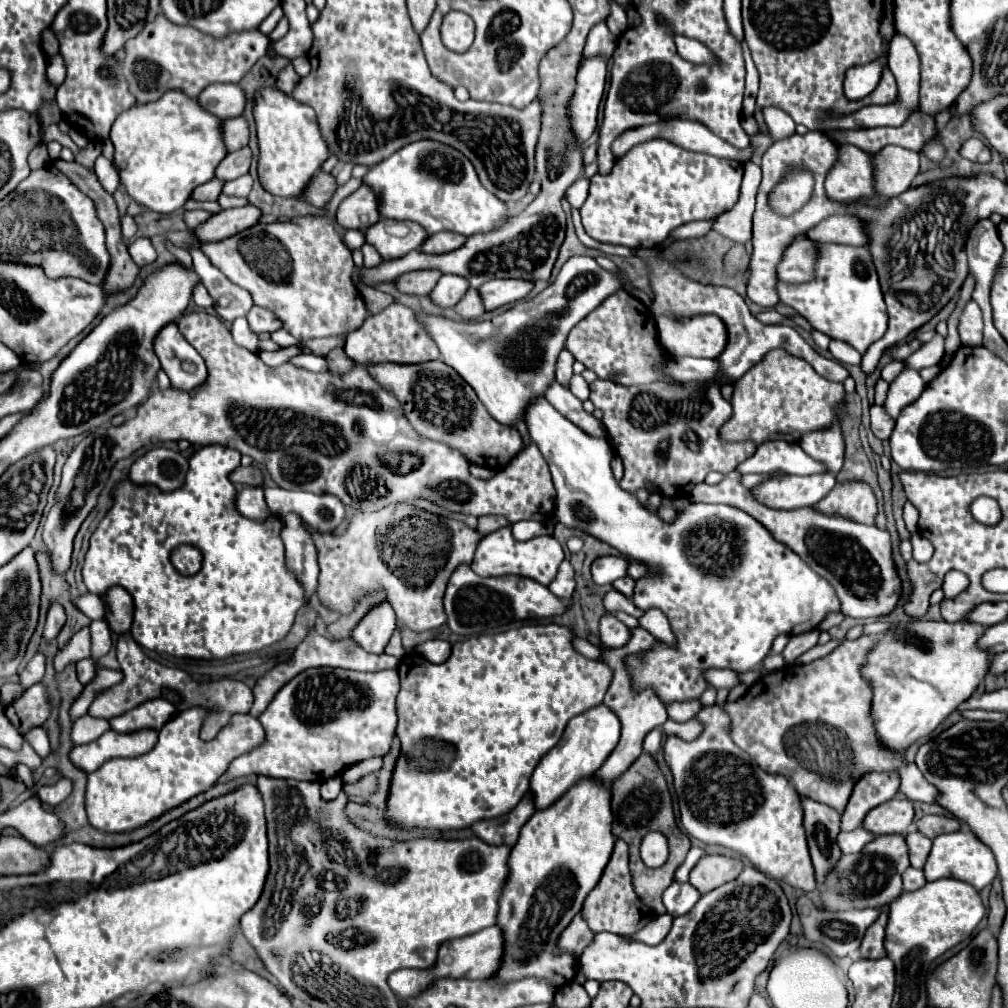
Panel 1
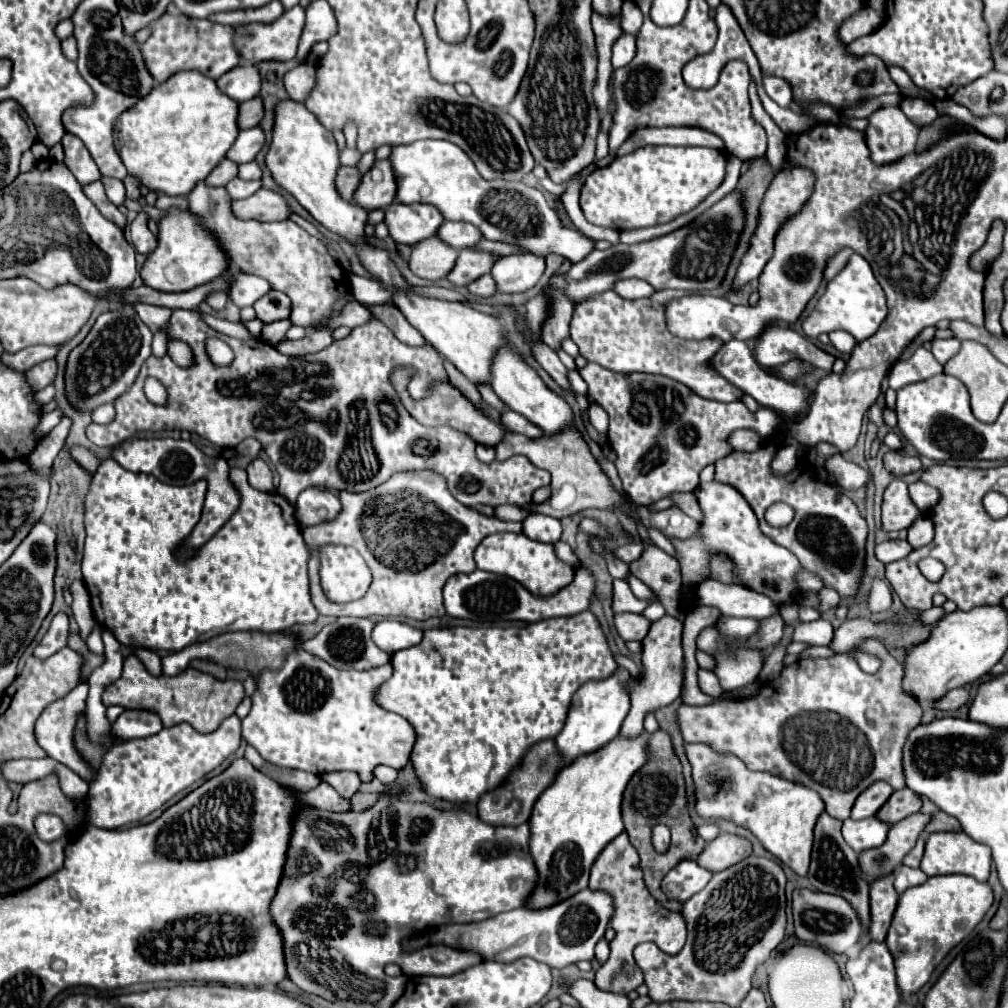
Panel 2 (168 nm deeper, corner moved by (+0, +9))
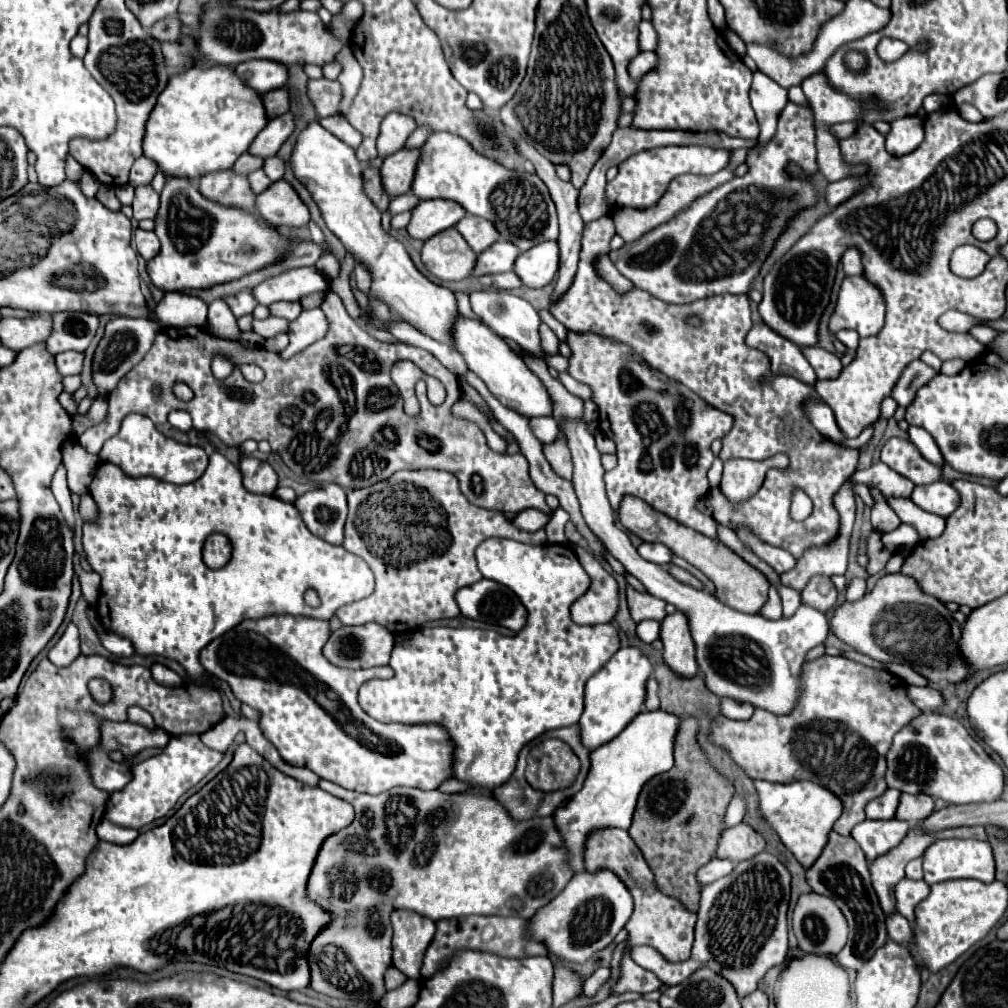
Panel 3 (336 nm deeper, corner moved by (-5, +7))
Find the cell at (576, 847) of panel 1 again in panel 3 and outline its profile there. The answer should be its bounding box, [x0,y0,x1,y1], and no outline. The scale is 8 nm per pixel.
[555,711,679,871]

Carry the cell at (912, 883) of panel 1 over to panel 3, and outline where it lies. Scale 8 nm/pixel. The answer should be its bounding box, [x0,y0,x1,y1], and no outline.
[895,879,929,921]

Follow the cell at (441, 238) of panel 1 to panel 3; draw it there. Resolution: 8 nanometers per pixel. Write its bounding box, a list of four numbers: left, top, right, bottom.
[455,215,499,253]

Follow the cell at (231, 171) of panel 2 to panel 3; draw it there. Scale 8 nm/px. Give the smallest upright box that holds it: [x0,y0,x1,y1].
[233,153,265,175]

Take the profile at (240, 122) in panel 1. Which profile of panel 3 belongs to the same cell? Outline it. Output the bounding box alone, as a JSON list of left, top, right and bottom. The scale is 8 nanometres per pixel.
[263,87,289,119]

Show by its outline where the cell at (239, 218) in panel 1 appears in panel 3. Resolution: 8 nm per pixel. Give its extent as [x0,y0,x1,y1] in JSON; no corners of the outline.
[257,179,311,227]

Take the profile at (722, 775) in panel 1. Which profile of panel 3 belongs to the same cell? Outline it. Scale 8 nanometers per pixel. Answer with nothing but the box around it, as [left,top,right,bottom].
[755,781,843,869]

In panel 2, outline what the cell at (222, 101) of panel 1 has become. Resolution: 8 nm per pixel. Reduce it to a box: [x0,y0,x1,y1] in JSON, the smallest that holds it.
[216,65,260,103]

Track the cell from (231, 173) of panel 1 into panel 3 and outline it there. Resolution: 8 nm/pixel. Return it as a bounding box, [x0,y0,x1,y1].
[249,111,295,159]

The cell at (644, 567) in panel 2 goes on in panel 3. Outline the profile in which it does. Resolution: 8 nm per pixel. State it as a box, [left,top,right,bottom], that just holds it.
[669,565,703,589]

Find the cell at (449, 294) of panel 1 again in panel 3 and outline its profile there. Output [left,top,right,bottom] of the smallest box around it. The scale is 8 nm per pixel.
[473,241,519,277]

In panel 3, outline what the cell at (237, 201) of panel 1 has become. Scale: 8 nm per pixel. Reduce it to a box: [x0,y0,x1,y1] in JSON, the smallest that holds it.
[249,169,271,195]

